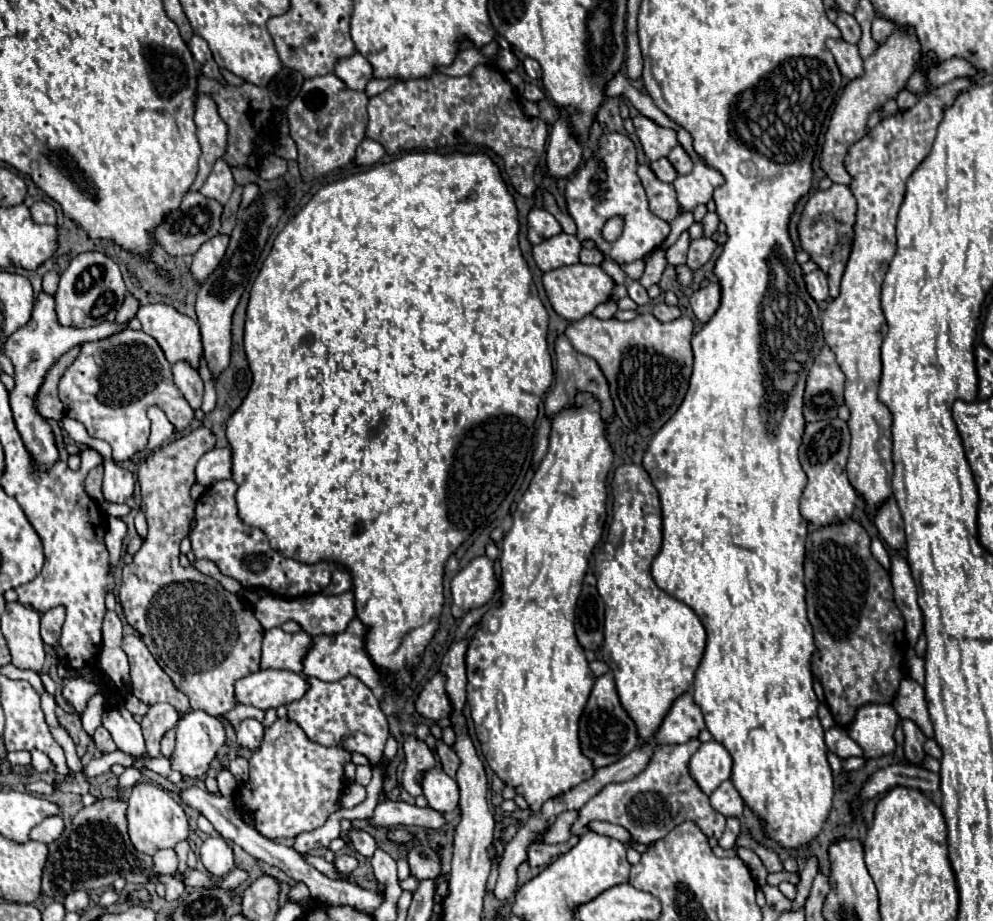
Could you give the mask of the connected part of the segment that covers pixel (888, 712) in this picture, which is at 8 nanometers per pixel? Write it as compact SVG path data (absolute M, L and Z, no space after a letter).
M865 704L845 730L865 750L865 758L871 760L895 750L893 732L897 724L899 716L891 704Z

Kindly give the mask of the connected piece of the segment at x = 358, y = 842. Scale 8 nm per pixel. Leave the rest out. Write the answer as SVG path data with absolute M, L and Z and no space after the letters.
M351 828L351 830L347 832L347 836L349 836L353 848L355 848L359 854L371 858L371 854L373 854L375 848L377 848L377 844L375 844L375 840L373 840L373 836L371 836L369 832L359 830L359 828Z

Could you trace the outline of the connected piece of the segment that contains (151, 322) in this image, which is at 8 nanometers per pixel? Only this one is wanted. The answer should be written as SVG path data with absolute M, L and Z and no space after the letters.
M169 304L139 306L137 318L143 326L141 330L159 342L169 362L185 358L199 368L203 346L197 320L181 314Z

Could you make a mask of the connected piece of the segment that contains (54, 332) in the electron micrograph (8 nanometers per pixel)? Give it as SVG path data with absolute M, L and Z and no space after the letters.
M41 292L35 300L33 306L33 314L31 320L19 328L17 332L13 332L5 344L3 344L3 354L9 356L9 360L15 366L15 388L9 392L9 402L11 402L11 410L13 410L13 418L17 424L17 430L25 442L25 446L29 446L29 452L33 454L33 460L37 462L37 466L41 466L45 470L45 466L51 466L59 454L57 454L57 444L55 444L55 436L51 426L47 424L47 420L37 412L35 408L35 396L45 380L45 374L51 370L51 366L73 346L81 344L81 342L93 342L93 340L101 340L107 338L119 330L127 328L127 324L115 324L115 322L103 322L97 326L89 326L89 328L73 328L73 326L61 326L57 322L57 314L55 314L55 300L53 296Z

